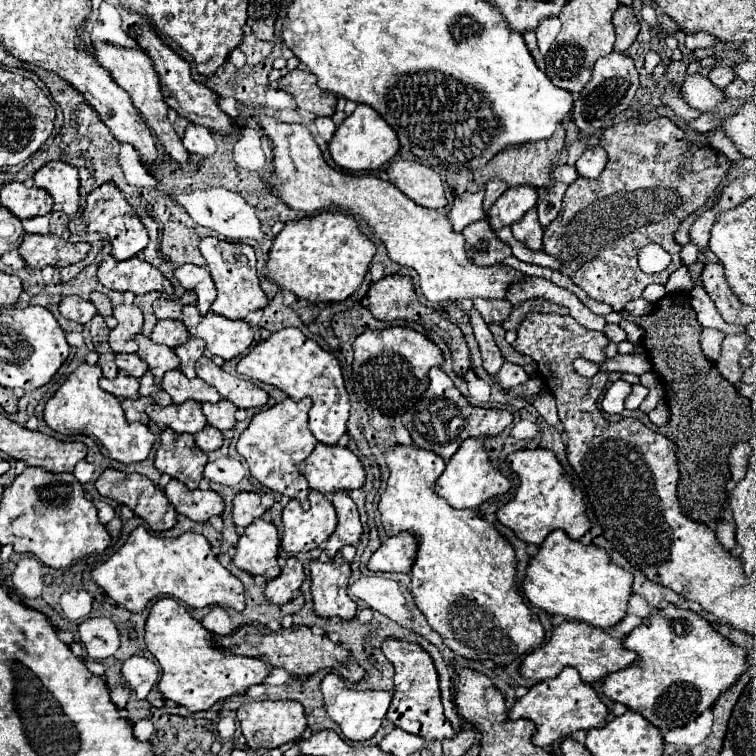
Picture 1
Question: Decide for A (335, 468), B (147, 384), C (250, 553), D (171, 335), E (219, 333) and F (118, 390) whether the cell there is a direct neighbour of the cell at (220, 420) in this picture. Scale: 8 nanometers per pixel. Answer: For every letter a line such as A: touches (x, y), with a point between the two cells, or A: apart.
A: apart
B: apart
C: apart
D: apart
E: apart
F: apart

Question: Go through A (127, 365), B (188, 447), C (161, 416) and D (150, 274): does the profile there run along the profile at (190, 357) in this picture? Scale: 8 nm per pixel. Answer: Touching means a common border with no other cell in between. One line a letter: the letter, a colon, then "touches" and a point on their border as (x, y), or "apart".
A: apart
B: apart
C: apart
D: apart

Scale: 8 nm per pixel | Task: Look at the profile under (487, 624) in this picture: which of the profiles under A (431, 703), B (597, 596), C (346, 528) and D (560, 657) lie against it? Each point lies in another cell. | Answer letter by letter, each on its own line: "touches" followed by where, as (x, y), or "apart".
A: apart
B: touches (526, 601)
C: apart
D: touches (531, 650)

